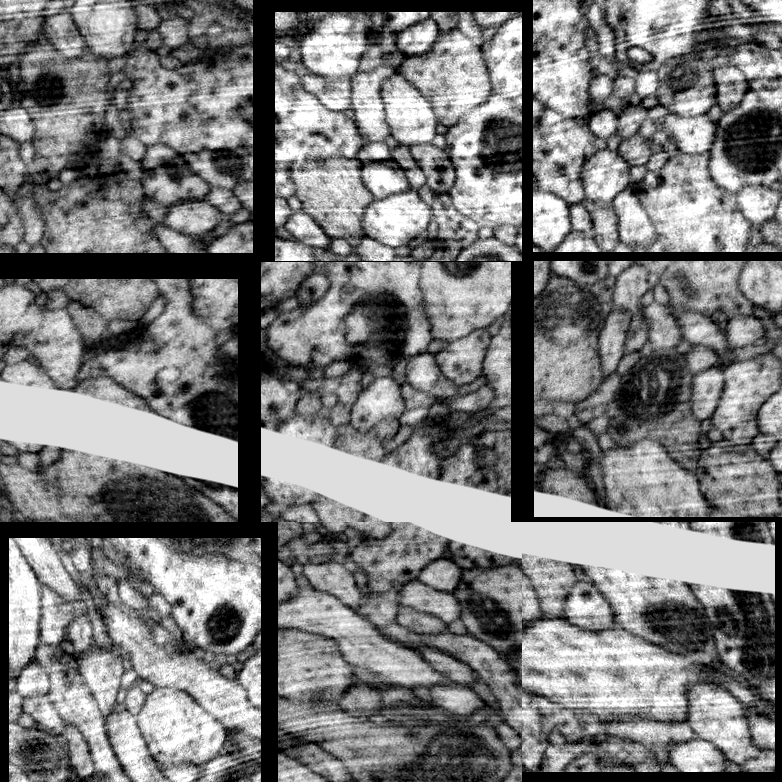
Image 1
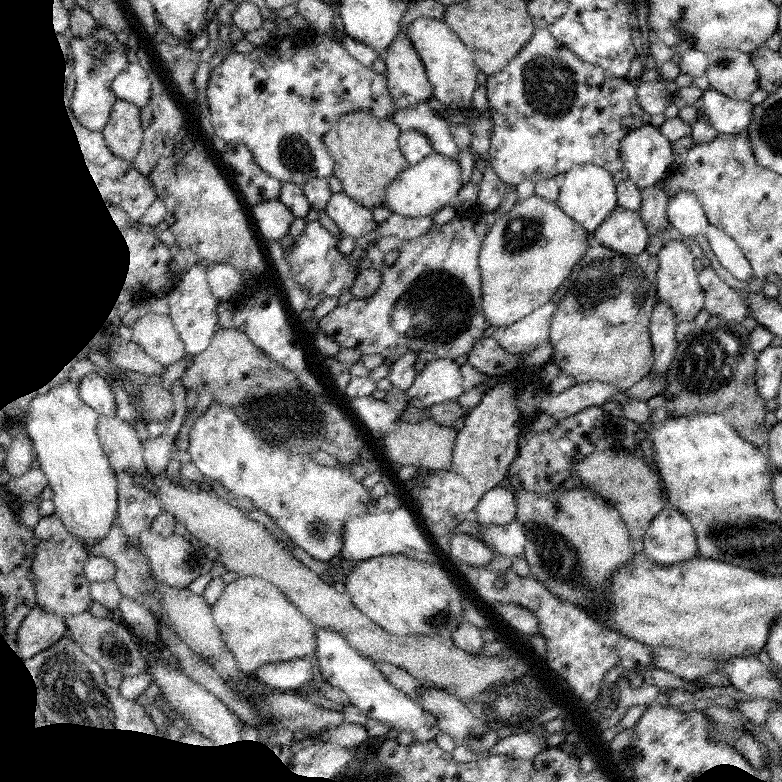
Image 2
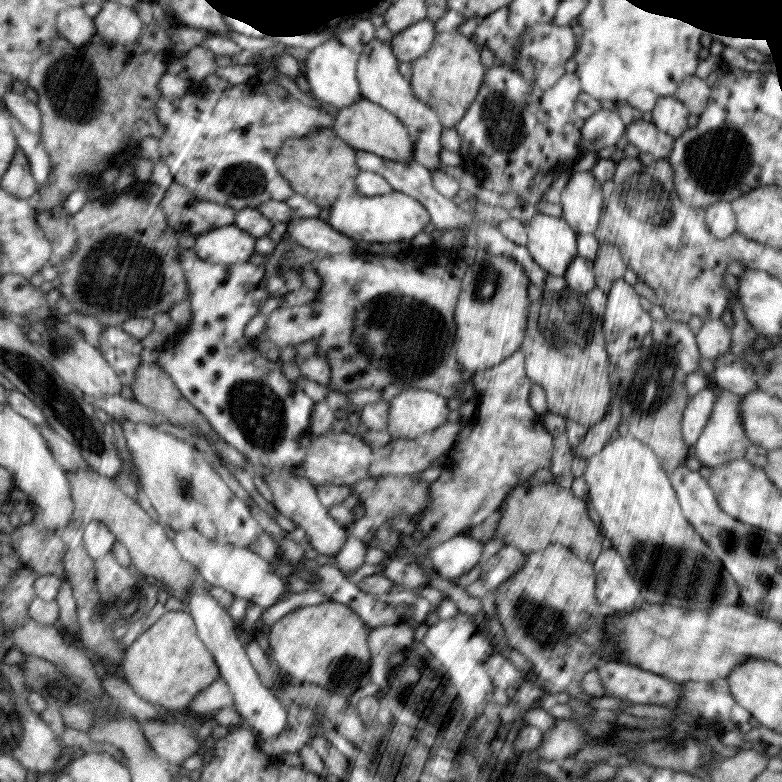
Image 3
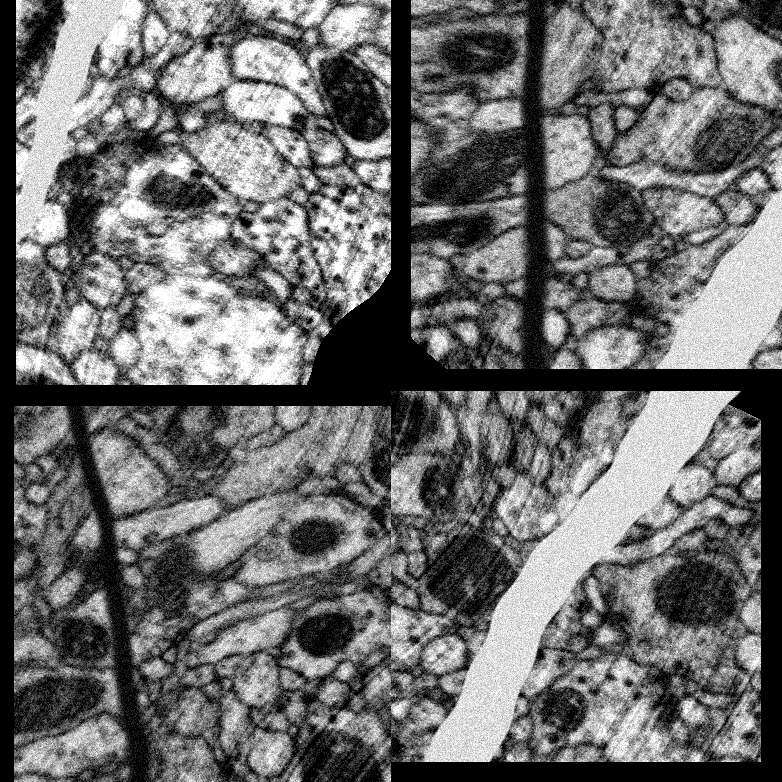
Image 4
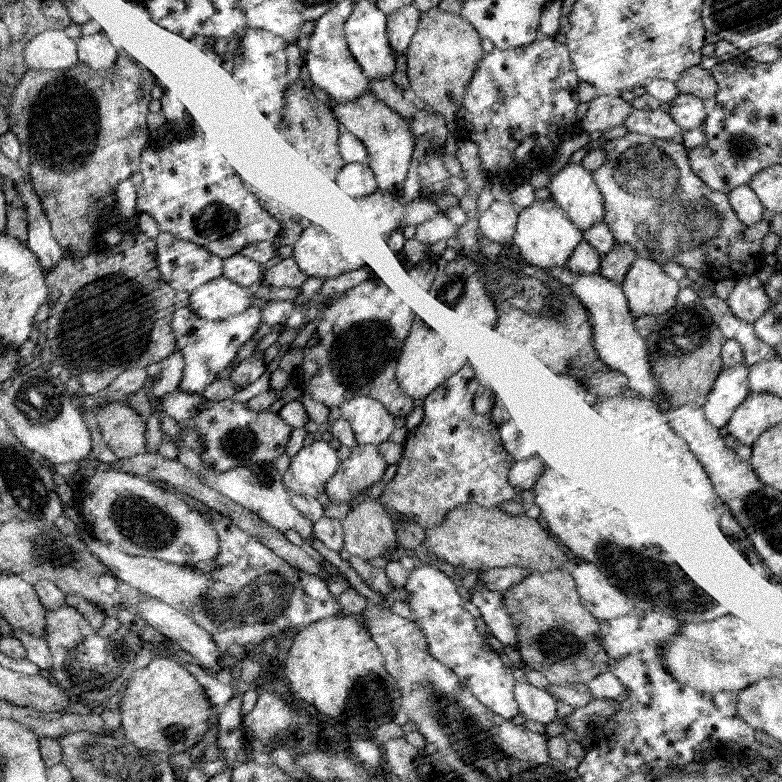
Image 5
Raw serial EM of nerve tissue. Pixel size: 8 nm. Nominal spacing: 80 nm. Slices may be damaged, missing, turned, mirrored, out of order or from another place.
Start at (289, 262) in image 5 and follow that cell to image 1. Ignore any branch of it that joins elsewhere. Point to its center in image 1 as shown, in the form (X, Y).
(302, 225)

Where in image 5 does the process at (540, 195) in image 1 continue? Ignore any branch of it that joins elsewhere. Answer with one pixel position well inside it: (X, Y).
(548, 238)

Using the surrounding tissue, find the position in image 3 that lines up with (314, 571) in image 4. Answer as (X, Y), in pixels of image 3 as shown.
(212, 465)

